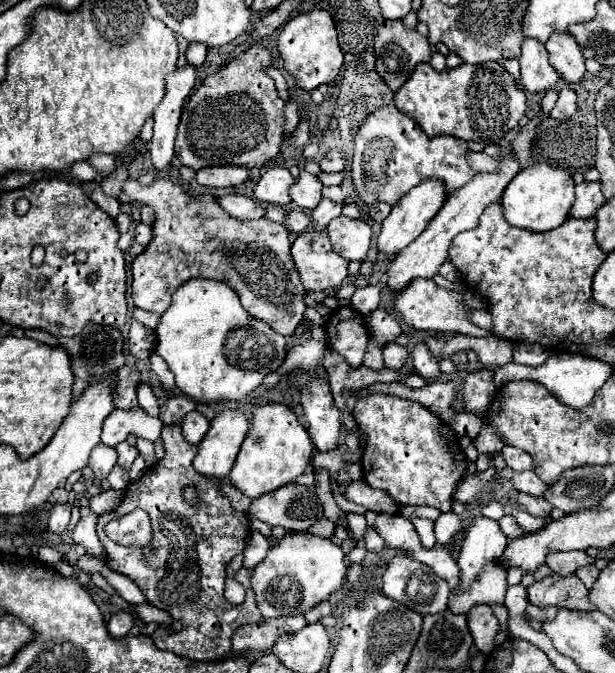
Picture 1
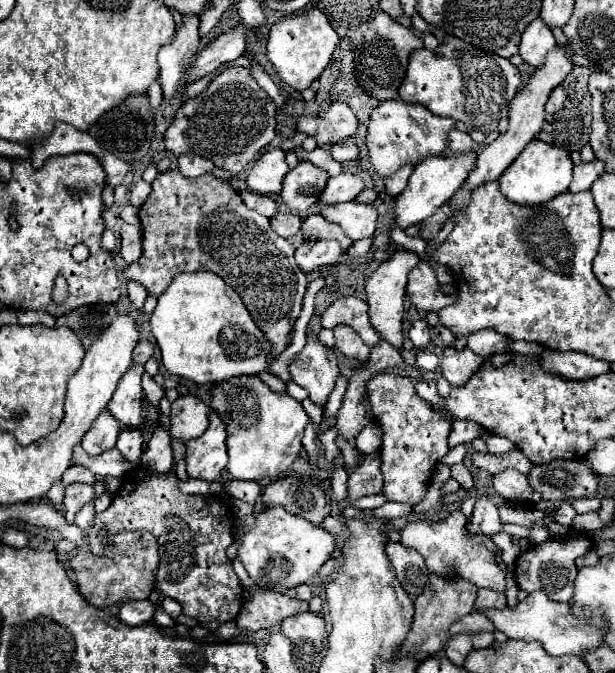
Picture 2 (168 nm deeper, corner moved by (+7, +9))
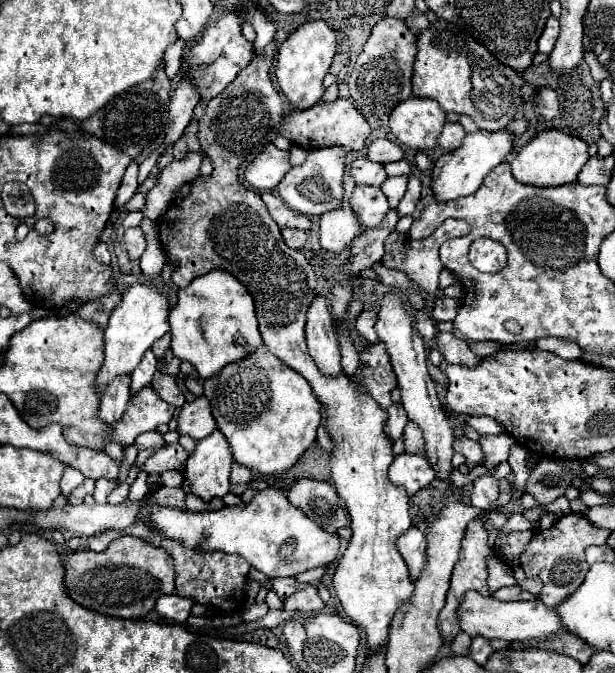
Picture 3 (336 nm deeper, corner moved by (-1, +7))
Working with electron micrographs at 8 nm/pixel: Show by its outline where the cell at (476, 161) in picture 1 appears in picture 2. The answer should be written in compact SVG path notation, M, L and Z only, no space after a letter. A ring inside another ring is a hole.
M454 129L448 135L448 149L452 153L470 153L470 151L476 151L476 143L470 139L468 133Z

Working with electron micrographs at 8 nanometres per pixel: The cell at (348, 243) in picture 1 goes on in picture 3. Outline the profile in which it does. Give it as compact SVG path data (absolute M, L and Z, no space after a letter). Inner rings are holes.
M356 185L354 193L350 197L352 209L358 213L360 223L364 223L368 229L380 225L384 215L388 213L388 201L386 195L380 191L380 187L372 189L368 185Z

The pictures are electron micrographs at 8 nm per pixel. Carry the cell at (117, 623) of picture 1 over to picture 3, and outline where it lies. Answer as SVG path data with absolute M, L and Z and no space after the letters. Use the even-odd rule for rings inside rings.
M164 595L158 599L156 603L156 613L162 615L168 621L174 623L186 623L186 619L190 617L190 609L192 609L194 601L188 597L180 597L180 595Z

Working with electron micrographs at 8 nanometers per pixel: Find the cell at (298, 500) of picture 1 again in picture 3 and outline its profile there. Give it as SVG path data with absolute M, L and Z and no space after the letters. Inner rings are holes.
M300 479L288 489L286 497L328 533L336 533L348 525L348 509L336 489L326 481Z

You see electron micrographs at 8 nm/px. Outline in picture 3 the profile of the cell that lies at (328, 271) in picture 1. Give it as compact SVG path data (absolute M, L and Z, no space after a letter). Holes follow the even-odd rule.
M350 205L336 211L342 211L342 215L324 213L320 217L320 245L332 253L340 253L342 249L346 249L350 241L366 229L358 223L358 217Z

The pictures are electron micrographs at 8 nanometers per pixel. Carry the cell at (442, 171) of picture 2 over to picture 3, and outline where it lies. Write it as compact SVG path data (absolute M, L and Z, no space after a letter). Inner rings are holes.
M478 129L474 133L468 133L464 137L464 143L460 145L460 149L444 153L432 169L432 189L436 193L436 199L444 203L444 201L472 195L480 187L480 183L488 175L488 171L494 169L498 163L506 161L512 147L514 147L514 133L510 129L492 131L492 133Z

